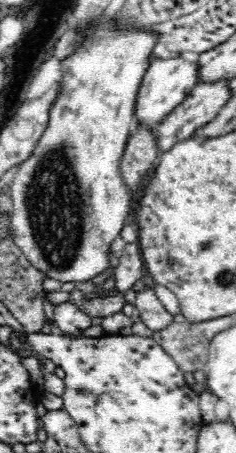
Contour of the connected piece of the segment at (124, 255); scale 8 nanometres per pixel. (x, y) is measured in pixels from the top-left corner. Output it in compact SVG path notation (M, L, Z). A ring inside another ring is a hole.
M138 242L122 244L119 265L114 269L114 289L124 294L140 281L143 262Z

